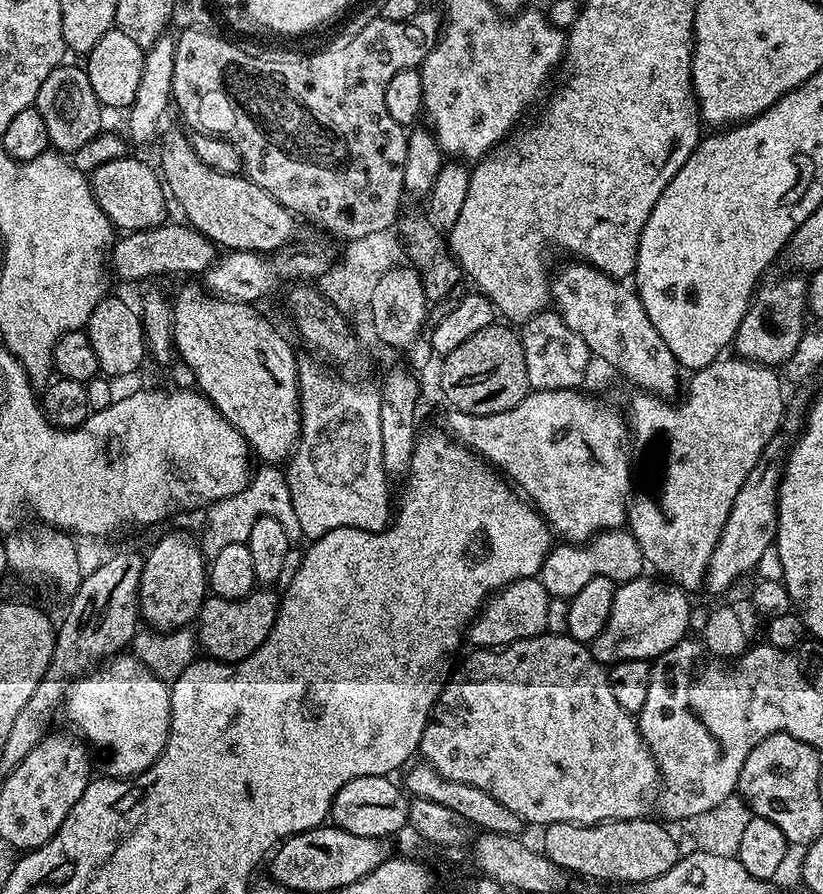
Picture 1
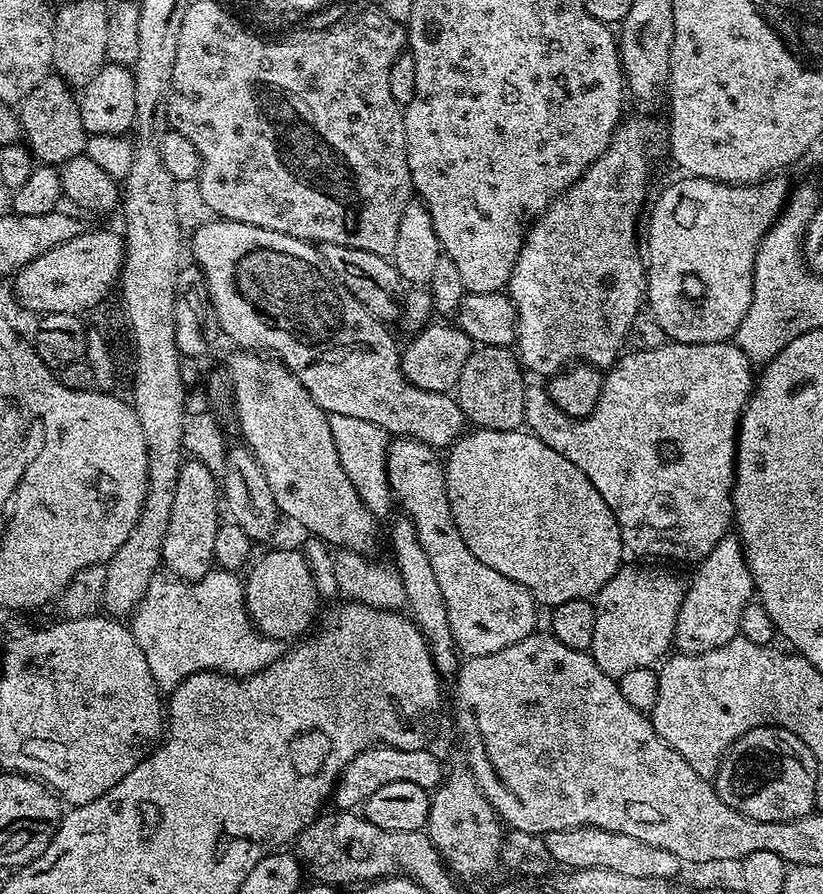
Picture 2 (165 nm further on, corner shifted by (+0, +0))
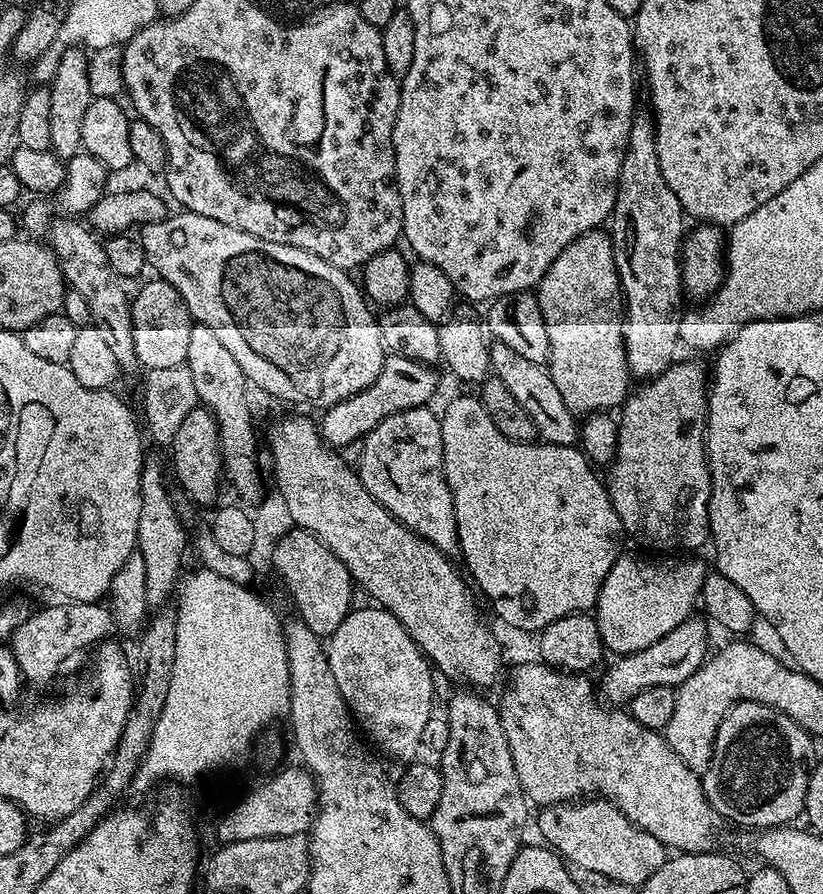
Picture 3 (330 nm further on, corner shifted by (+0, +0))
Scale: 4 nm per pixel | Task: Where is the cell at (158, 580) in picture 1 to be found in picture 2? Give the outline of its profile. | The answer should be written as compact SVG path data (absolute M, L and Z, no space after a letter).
M185 459L180 465L180 473L174 486L174 506L170 510L170 522L166 526L166 538L160 551L163 567L171 575L184 582L195 582L207 572L213 571L212 551L214 538L222 523L221 504L217 473L210 471L201 461Z

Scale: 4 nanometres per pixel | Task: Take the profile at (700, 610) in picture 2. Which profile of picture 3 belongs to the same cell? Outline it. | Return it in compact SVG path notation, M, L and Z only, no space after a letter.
M689 618L675 626L665 637L659 638L653 645L613 659L613 664L609 666L608 673L604 676L603 699L609 705L624 706L650 686L679 688L682 682L686 682L686 678L690 678L690 674L694 674L704 665L704 661L710 655L708 628L710 629L710 624L707 619Z

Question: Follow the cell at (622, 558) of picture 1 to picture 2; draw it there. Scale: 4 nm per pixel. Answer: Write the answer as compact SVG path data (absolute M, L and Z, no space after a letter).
M489 428L468 430L451 448L447 449L446 456L448 456L448 460L446 459L444 470L444 485L448 491L448 505L452 511L454 522L458 526L458 534L462 534L464 544L472 551L474 558L478 558L486 566L498 570L498 574L506 574L506 578L518 582L527 592L532 593L537 605L555 606L562 602L595 597L622 567L624 560L622 558L626 556L624 539L620 533L618 522L614 518L610 506L606 506L602 494L598 494L598 490L592 485L590 478L586 478L586 474L582 474L582 470L578 470L578 466L574 466L574 462L570 462L570 458L558 454L558 450L554 450L531 432L527 430L503 432Z

